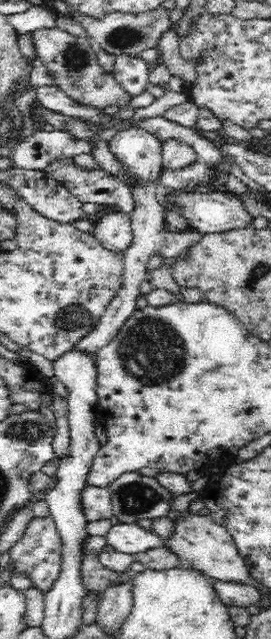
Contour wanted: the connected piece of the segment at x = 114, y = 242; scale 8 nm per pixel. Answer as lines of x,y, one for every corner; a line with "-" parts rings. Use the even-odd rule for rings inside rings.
119,208
118,211
107,211
105,215
96,217
93,222
91,233
101,242
101,245
117,252
125,252
132,239
130,213

